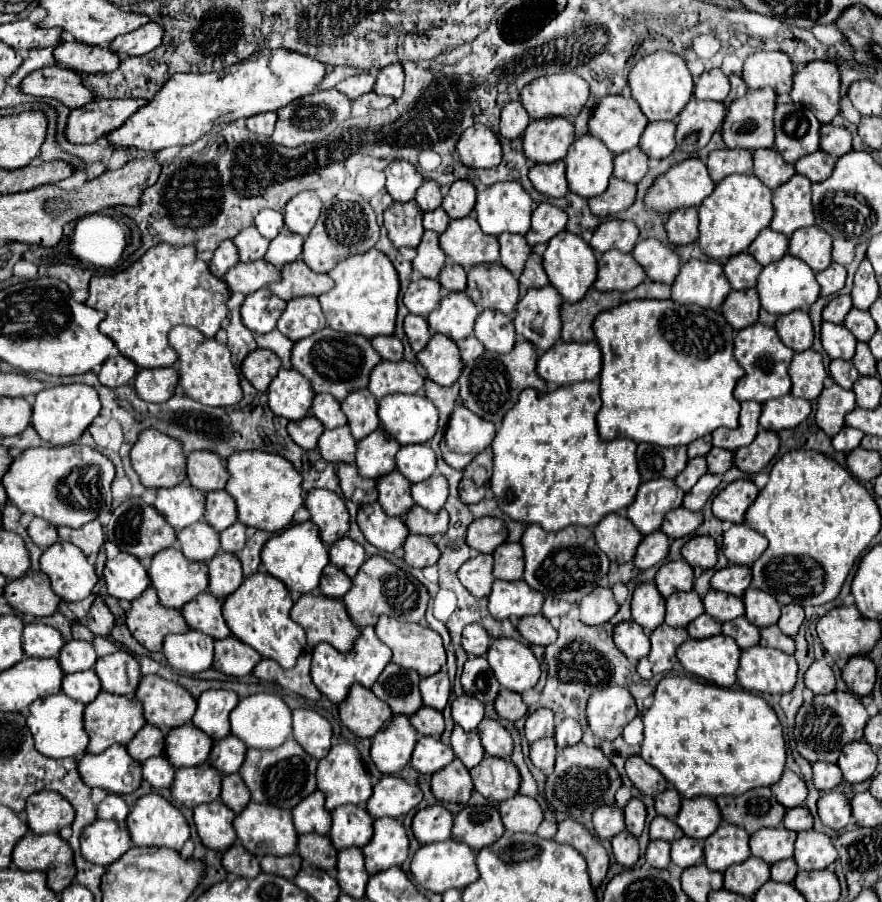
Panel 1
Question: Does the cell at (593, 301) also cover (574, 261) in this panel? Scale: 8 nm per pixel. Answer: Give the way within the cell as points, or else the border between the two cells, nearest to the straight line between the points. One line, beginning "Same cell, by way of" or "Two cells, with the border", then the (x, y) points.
Two cells, with the border (564, 302), (570, 304), (578, 303), (589, 292), (589, 289), (593, 287)

